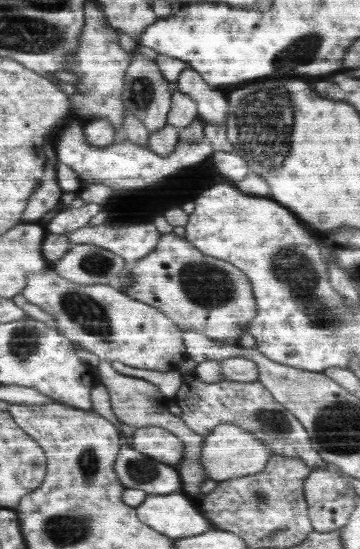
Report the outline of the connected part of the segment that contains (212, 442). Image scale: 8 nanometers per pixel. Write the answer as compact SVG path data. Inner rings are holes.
M234 424L218 426L211 434L204 437L203 465L208 479L217 482L259 474L272 457L272 449L266 443Z

